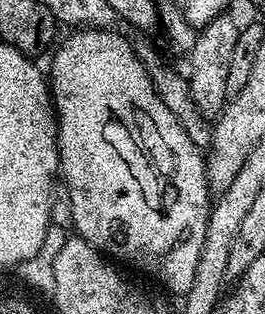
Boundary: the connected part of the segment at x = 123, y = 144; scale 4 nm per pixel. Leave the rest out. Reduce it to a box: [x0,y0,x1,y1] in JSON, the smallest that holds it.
[47,26,211,294]

